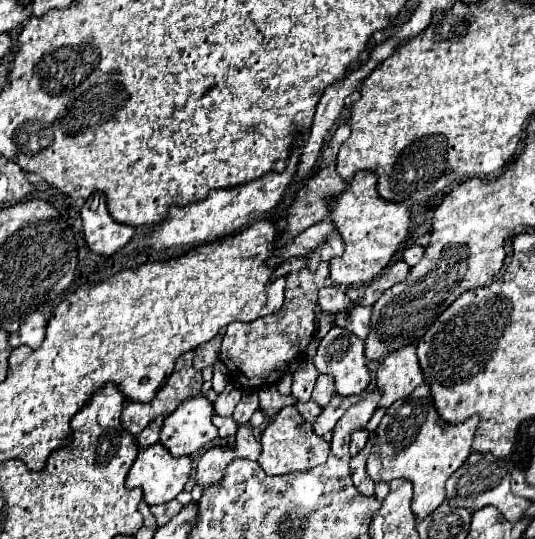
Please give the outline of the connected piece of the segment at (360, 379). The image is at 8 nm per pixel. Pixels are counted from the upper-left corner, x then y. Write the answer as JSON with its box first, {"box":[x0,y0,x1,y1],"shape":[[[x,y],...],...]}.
{"box":[314,326,370,396],"shape":[[[332,326],[332,330],[322,338],[316,358],[314,358],[314,366],[318,368],[318,372],[322,374],[330,374],[336,380],[336,392],[340,396],[352,396],[352,394],[362,394],[368,384],[370,384],[370,370],[366,366],[366,356],[364,356],[364,342],[360,338],[356,338],[356,334],[340,328],[340,326]]]}

